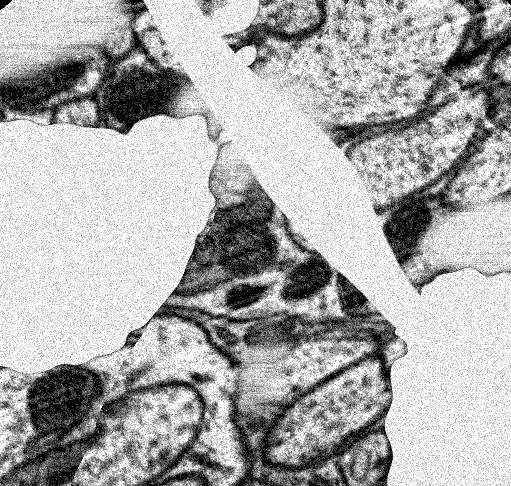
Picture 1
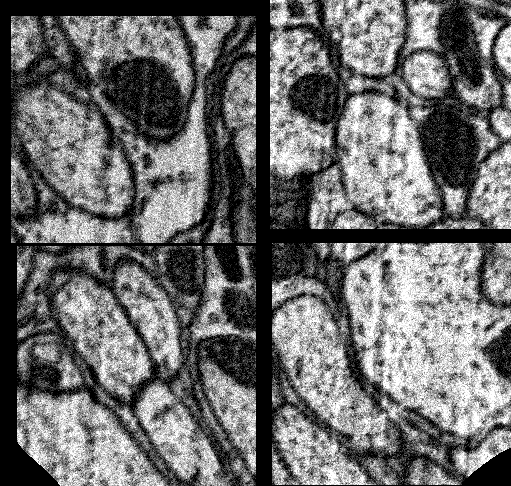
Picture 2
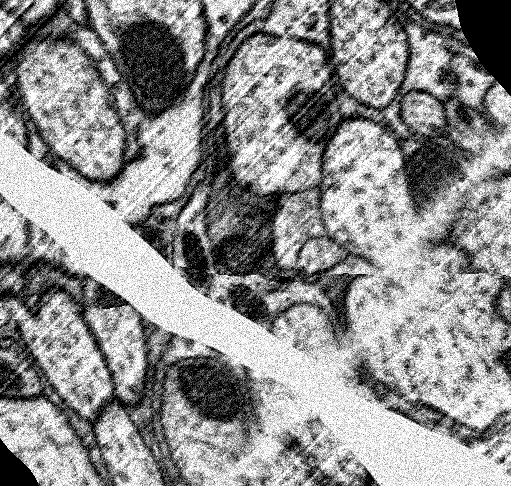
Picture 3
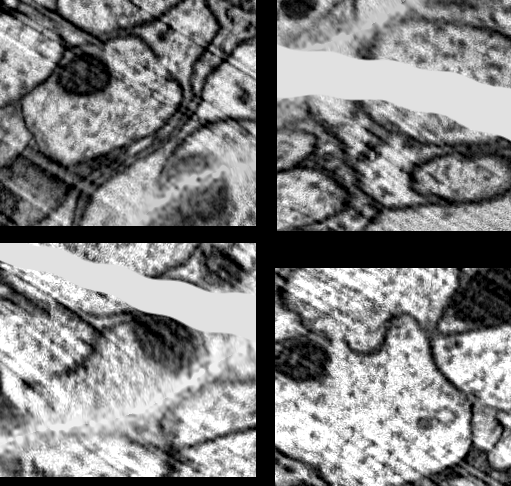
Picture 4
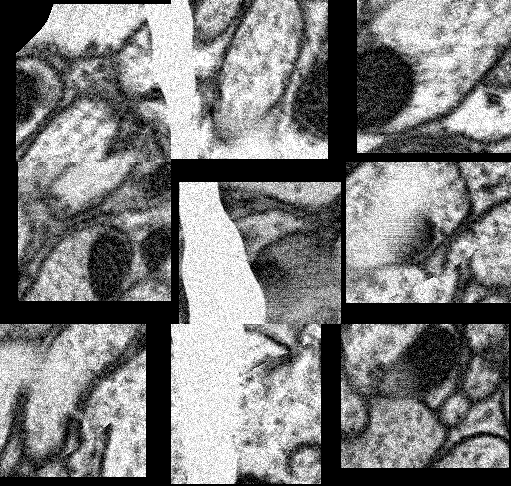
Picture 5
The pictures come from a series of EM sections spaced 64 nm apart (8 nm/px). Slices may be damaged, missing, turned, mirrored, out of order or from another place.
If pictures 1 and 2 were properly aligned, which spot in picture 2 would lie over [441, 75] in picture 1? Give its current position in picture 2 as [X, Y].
[404, 400]

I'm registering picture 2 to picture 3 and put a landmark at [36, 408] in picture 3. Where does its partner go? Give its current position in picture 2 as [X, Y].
[82, 411]

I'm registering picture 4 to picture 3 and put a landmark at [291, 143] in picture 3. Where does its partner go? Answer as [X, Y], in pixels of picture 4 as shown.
[74, 104]

